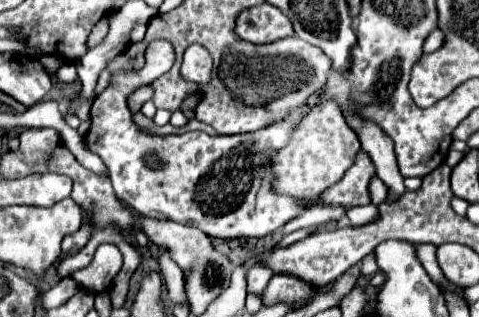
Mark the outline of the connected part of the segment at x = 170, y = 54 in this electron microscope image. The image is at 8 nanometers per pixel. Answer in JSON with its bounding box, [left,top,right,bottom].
[85,38,307,238]

